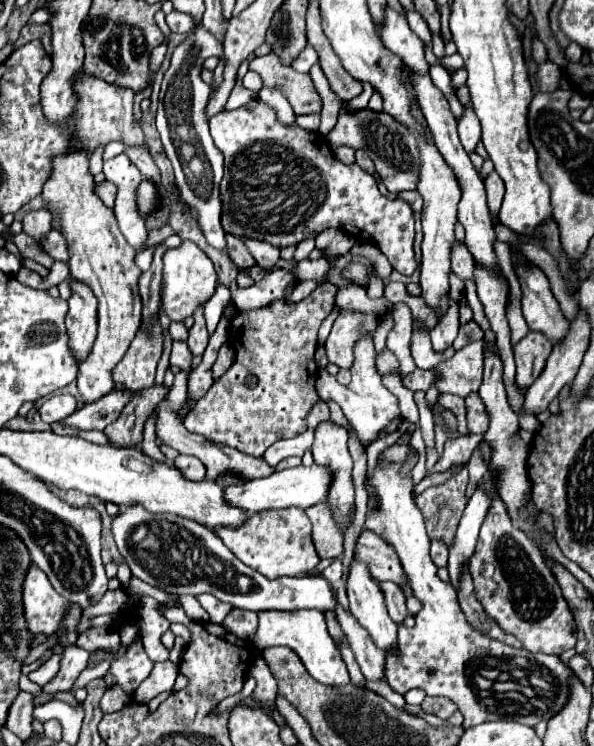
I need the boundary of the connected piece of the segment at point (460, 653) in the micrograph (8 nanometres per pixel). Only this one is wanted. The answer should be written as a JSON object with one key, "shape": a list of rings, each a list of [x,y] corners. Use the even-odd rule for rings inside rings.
{"shape":[[[410,441],[386,447],[378,455],[376,467],[372,471],[366,471],[366,479],[364,479],[368,495],[376,497],[376,505],[372,509],[368,509],[366,527],[396,549],[396,553],[402,561],[402,567],[408,575],[414,597],[418,597],[422,601],[422,611],[414,617],[416,625],[412,629],[398,627],[398,641],[396,641],[398,653],[386,655],[386,665],[384,665],[386,681],[400,695],[418,687],[418,689],[424,689],[428,695],[452,699],[464,715],[464,725],[462,725],[464,729],[476,727],[486,721],[498,721],[498,719],[516,721],[516,723],[524,723],[528,727],[536,727],[540,721],[548,721],[548,719],[552,719],[552,715],[558,715],[562,711],[564,703],[568,701],[568,691],[570,691],[568,679],[572,677],[572,671],[554,655],[530,653],[526,649],[510,647],[502,641],[482,635],[472,625],[468,625],[468,621],[456,601],[456,589],[450,583],[444,583],[438,579],[438,575],[436,575],[438,569],[432,563],[430,553],[428,553],[430,539],[424,529],[424,517],[420,515],[418,507],[412,501],[412,487],[414,487],[412,471],[408,471],[408,473],[402,471],[402,467],[408,461],[412,451],[418,457],[418,451],[410,445]]]}

